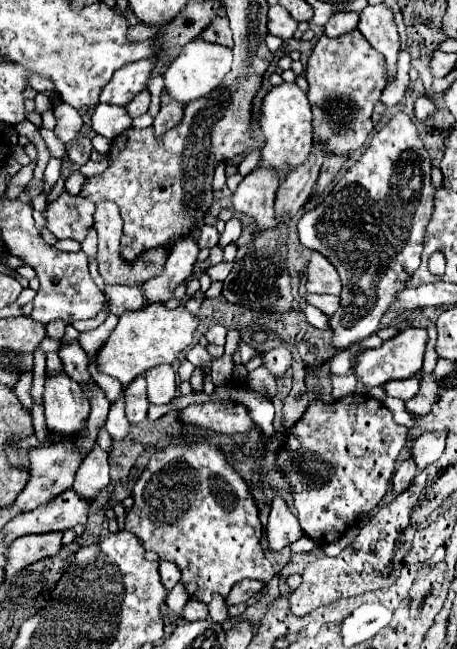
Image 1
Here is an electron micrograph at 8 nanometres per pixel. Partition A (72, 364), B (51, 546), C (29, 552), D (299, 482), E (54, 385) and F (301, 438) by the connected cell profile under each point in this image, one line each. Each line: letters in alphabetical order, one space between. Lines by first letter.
A
B C
D F
E

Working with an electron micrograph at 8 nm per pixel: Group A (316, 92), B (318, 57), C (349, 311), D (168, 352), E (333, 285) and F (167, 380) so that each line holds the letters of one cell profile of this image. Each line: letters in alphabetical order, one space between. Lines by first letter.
A B
C
D
E
F

